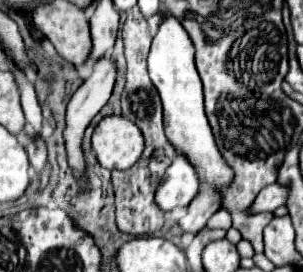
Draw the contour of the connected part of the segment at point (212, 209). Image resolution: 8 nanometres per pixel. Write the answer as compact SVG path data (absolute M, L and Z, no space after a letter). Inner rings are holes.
M163 16L163 22L159 24L159 30L153 38L153 46L149 52L149 76L155 88L159 90L163 102L163 122L169 142L189 158L201 178L197 198L187 206L187 214L179 220L183 232L197 234L207 226L207 220L219 210L219 188L227 186L233 180L233 170L225 164L223 156L219 154L211 134L211 126L205 116L203 84L195 68L195 48L191 44L191 38L187 36L187 30L173 16Z

